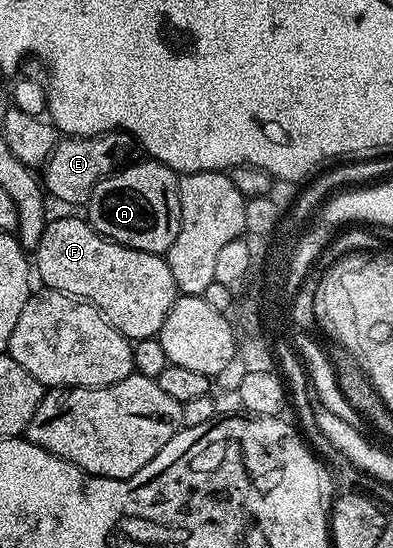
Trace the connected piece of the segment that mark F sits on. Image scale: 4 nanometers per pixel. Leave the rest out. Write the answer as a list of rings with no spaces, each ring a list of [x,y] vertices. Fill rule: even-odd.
[[[51,218],[44,229],[44,237],[40,237],[33,252],[32,263],[36,268],[37,278],[39,275],[49,290],[91,303],[125,339],[131,341],[155,338],[164,325],[164,317],[168,317],[168,309],[172,309],[174,300],[180,294],[178,286],[172,281],[172,269],[168,269],[163,256],[125,247],[123,243],[115,243],[113,239],[99,235],[85,218]]]

